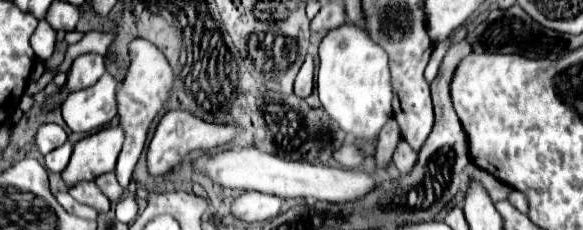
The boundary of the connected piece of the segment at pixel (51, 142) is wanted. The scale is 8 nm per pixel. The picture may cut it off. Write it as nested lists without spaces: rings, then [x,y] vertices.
[[[41,124],[35,136],[35,144],[43,156],[65,142],[67,142],[67,134],[59,124]]]

